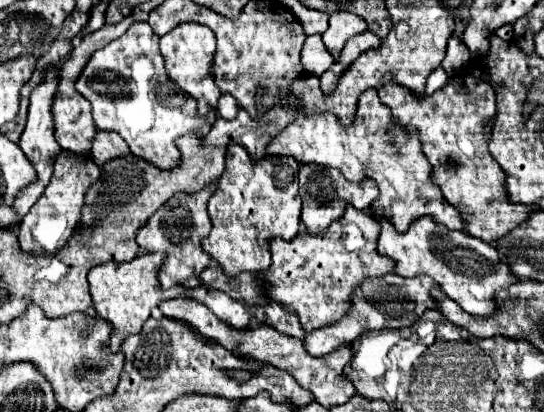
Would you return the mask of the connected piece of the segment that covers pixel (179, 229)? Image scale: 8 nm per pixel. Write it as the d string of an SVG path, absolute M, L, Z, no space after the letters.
M209 184L193 196L183 196L183 194L173 196L173 200L169 200L163 208L159 208L149 218L149 224L137 234L137 244L141 248L145 248L147 252L165 254L165 264L161 266L161 272L159 272L159 282L163 288L181 284L189 276L199 276L209 266L211 258L205 256L201 248L201 240L209 234L209 228L211 228L211 220L207 214L207 202L213 192L215 192L215 186Z

